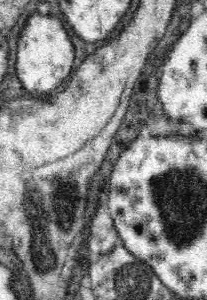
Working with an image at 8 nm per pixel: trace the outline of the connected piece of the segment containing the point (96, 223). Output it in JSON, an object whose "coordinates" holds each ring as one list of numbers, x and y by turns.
{"coordinates":[[104,200,97,206,87,228,89,231,87,250,92,258,109,252,120,242,117,229,111,219,111,213,109,213]]}

